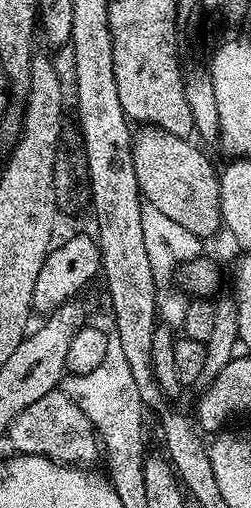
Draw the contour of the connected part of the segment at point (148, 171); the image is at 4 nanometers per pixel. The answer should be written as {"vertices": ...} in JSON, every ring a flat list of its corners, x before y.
{"vertices":[[142,125,133,132,134,152,132,161,136,165,136,181,142,190,142,197,145,202,152,204,164,217,169,217,172,221,177,221,188,229,196,238,209,241,217,233,218,227,223,226,222,210,220,209,220,189,218,188,219,172,214,171,210,164,210,159,198,147,190,144,189,138,173,135,159,127]]}

